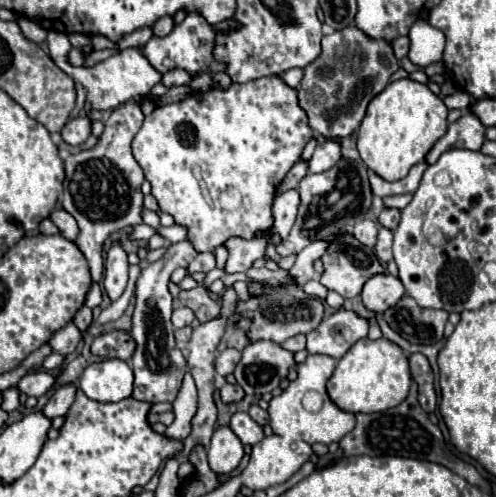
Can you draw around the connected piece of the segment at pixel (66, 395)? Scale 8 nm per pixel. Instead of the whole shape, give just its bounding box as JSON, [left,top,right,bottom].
[44,383,76,419]

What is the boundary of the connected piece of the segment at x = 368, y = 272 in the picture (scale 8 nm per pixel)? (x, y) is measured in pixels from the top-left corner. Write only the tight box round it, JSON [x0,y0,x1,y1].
[320,231,386,297]

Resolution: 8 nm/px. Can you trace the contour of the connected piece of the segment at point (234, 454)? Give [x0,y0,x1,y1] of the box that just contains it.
[208,427,244,473]

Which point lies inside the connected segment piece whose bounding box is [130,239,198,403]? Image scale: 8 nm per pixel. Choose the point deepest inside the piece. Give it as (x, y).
(158, 365)

